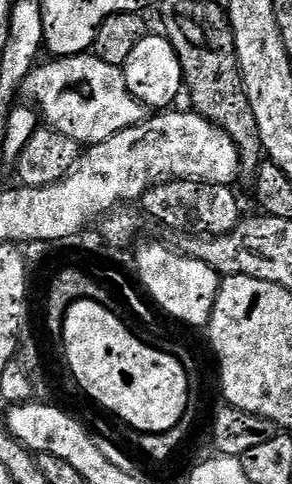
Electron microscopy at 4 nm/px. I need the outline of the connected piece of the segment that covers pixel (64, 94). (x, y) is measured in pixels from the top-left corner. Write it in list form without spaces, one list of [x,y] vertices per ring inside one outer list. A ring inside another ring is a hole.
[[[94,54],[50,59],[50,64],[38,63],[25,79],[23,92],[26,92],[35,105],[40,119],[48,127],[54,128],[59,134],[67,134],[67,138],[77,141],[78,145],[98,144],[131,126],[141,124],[147,119],[147,109],[139,103],[127,90],[125,73],[120,67],[108,65]]]

